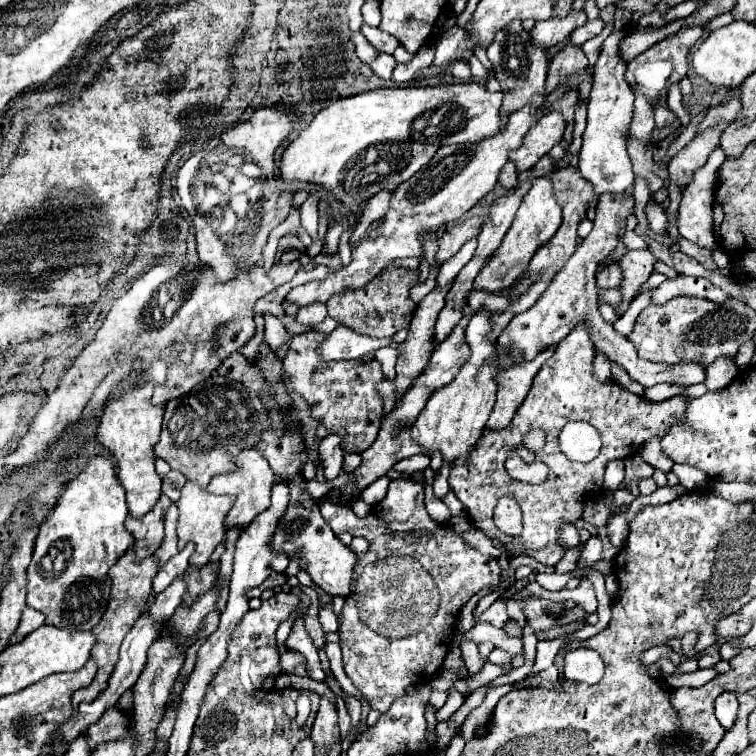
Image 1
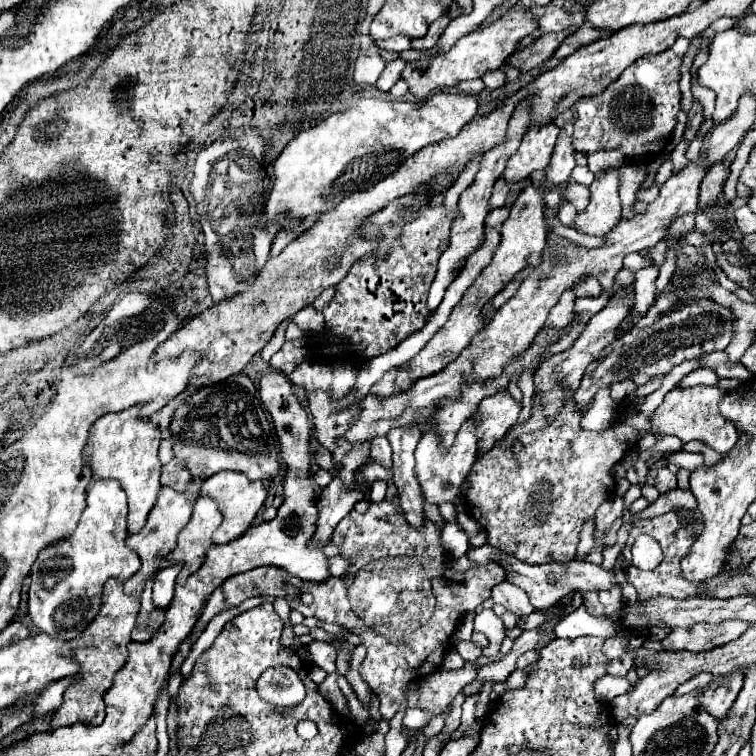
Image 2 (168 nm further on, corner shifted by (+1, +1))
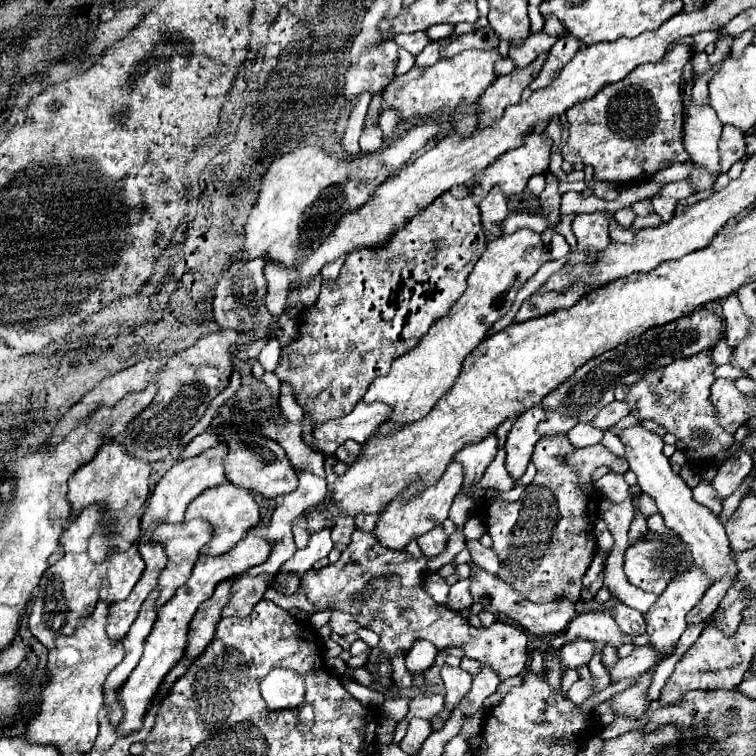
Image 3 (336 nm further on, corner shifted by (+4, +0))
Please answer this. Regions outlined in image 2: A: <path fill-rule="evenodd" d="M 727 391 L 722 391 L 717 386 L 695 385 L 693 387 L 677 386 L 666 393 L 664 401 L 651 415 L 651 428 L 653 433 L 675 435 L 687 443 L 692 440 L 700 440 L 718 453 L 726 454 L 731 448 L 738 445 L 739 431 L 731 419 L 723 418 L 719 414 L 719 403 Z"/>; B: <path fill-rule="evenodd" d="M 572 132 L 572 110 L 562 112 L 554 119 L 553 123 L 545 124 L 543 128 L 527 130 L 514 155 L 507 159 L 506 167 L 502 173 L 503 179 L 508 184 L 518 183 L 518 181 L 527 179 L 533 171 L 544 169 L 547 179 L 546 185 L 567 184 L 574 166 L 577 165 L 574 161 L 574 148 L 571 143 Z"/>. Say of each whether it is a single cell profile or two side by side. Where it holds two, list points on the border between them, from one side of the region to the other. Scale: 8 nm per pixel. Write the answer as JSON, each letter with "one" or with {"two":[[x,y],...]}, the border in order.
{"A":"one","B":{"two":[[553,123],[559,129],[559,133],[545,170]]}}

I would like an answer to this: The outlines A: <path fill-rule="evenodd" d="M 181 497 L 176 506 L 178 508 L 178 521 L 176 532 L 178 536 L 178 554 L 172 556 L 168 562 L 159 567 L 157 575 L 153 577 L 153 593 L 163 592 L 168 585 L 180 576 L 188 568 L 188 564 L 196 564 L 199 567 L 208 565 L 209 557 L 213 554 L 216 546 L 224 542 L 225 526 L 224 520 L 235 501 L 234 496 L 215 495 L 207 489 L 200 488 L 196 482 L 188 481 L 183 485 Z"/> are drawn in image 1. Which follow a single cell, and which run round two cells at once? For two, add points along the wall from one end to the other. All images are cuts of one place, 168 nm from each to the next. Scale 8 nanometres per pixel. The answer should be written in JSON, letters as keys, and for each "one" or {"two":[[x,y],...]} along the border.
{"A":{"two":[[179,550],[190,541],[194,544],[194,549],[188,558],[190,562]]}}

